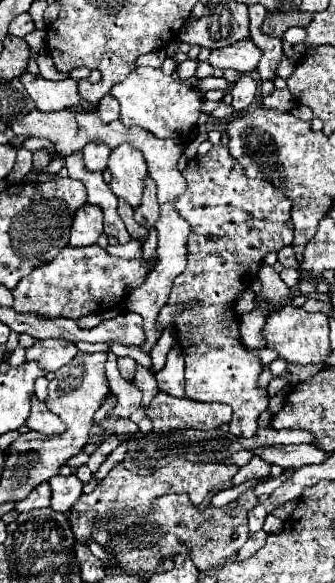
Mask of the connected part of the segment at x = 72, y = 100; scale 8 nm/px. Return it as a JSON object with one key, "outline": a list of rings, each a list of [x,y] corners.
{"outline":[[[24,72],[20,76],[28,96],[36,102],[36,108],[40,112],[52,112],[52,110],[64,110],[64,108],[74,108],[80,106],[88,112],[96,112],[98,104],[90,104],[78,94],[78,80],[66,78],[60,82],[44,80],[42,76],[32,76]]]}

